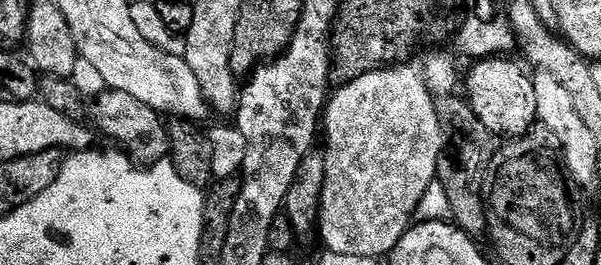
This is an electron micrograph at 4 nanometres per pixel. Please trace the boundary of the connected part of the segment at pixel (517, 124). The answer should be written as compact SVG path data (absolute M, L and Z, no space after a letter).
M506 55L483 57L471 64L474 66L470 74L464 77L465 100L476 111L480 123L484 123L484 127L488 127L488 131L498 139L518 139L514 137L524 136L538 121L534 78L510 60L514 59Z

